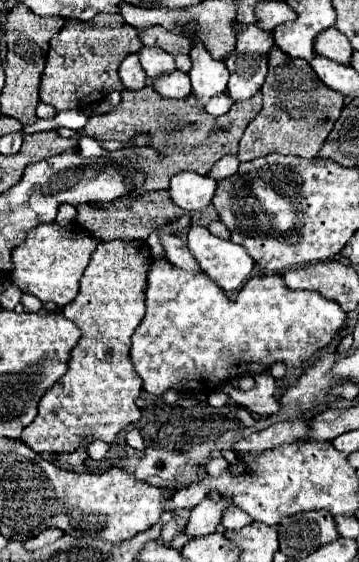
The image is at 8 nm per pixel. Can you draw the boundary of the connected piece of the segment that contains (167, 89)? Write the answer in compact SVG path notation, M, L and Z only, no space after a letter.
M180 70L170 72L170 74L154 80L152 86L154 86L154 90L160 92L164 98L178 98L178 100L182 100L182 98L188 98L188 96L192 94L188 74L186 74L186 72L180 72Z

